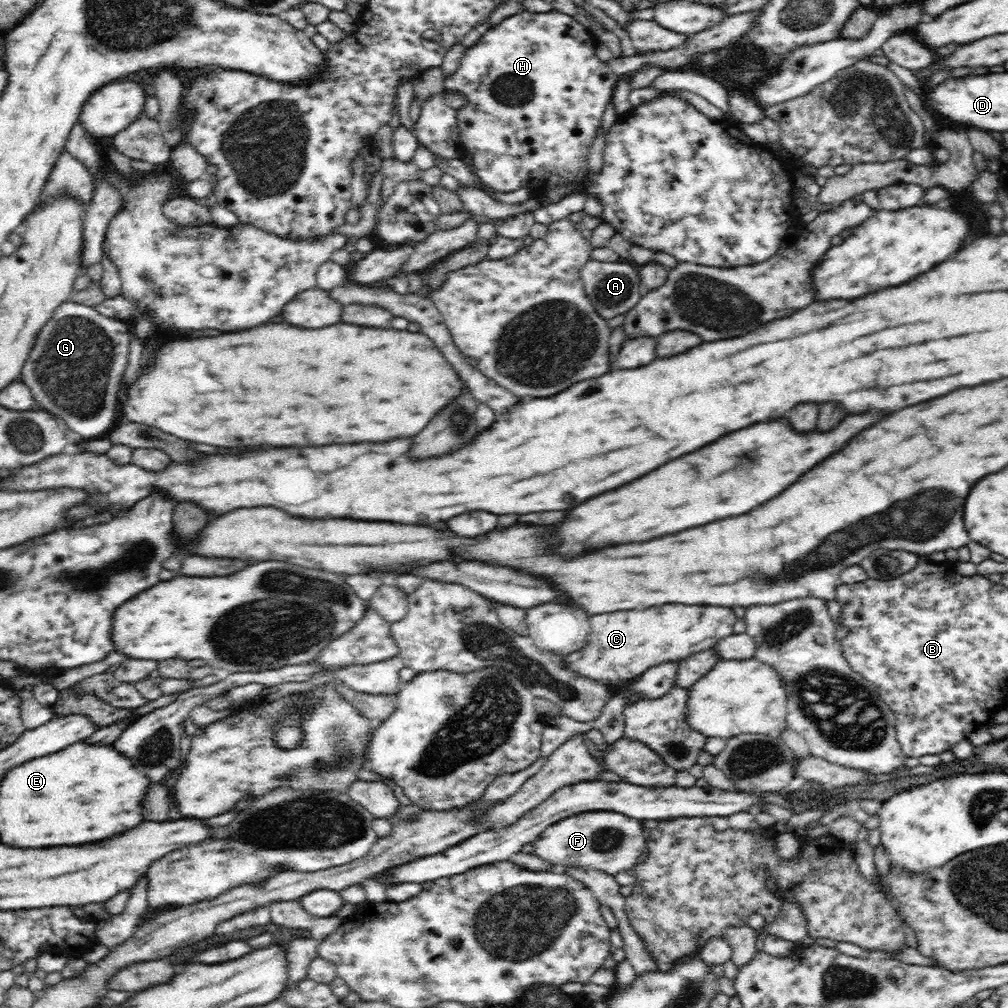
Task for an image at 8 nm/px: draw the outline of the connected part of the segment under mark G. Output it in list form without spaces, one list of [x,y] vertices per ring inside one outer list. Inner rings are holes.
[[[64,302],[40,330],[22,378],[44,410],[62,416],[74,432],[86,438],[100,436],[118,416],[118,392],[131,340],[127,321],[106,318],[94,307]]]

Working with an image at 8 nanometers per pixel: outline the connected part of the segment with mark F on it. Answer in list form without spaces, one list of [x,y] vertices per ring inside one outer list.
[[[595,810],[573,814],[548,826],[534,842],[534,855],[568,868],[594,868],[612,875],[630,870],[646,845],[648,826],[637,818],[630,818],[616,811]]]

